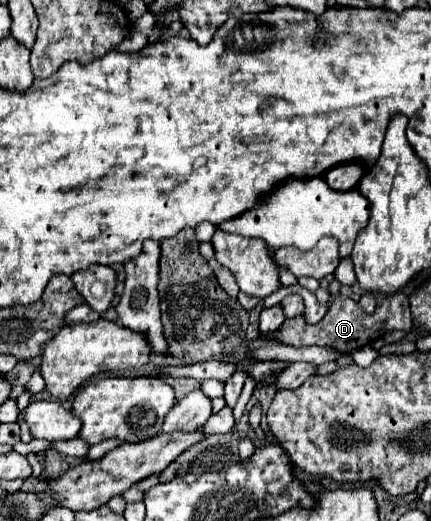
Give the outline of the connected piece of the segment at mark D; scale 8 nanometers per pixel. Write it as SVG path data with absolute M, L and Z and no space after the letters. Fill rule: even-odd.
M393 293L389 297L381 297L377 301L377 309L373 315L367 315L361 311L361 307L349 299L349 297L343 297L339 295L327 315L315 323L315 325L309 325L305 321L305 317L295 317L295 319L285 319L285 323L281 325L281 329L277 329L275 333L271 335L261 335L261 337L269 337L273 341L279 341L283 345L291 345L291 347L307 347L307 345L319 345L319 347L329 347L337 353L353 353L365 345L369 345L371 341L375 341L377 337L381 337L383 333L389 333L389 331L405 331L409 333L413 329L413 317L411 317L411 311L409 311L409 301L403 293Z

